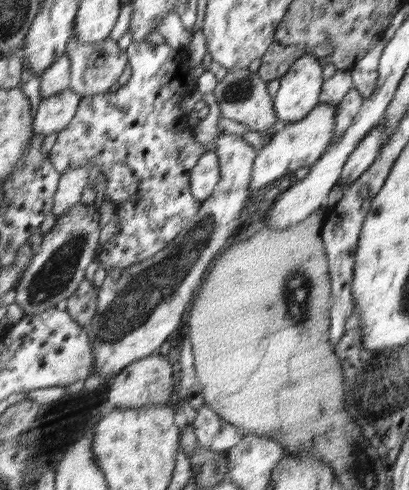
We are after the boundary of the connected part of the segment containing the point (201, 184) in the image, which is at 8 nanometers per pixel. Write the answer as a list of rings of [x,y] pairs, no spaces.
[[[207,151],[197,161],[190,174],[191,194],[204,201],[211,196],[221,175],[218,168],[218,157],[215,152]]]

